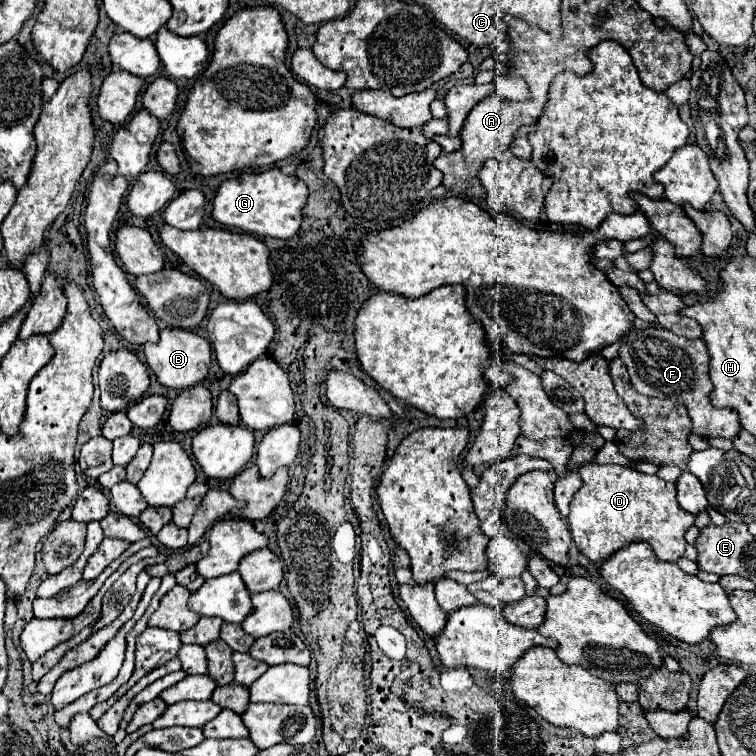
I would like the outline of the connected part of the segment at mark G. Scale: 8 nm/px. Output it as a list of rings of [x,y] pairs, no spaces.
[[[276,167],[260,173],[242,173],[220,183],[212,203],[212,217],[226,227],[236,227],[260,237],[290,239],[300,229],[302,207],[306,199],[308,187],[304,181],[294,175],[284,175]]]

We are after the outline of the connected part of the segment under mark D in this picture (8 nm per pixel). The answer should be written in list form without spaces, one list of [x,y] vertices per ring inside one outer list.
[[[586,463],[578,469],[582,487],[574,493],[568,515],[568,529],[578,549],[594,563],[602,563],[632,541],[650,543],[654,555],[662,561],[676,562],[684,549],[686,529],[694,523],[694,515],[676,503],[676,485],[656,475],[646,475],[630,467]]]

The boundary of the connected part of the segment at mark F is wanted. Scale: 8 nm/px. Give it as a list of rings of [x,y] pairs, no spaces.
[[[662,327],[630,329],[618,349],[618,357],[624,361],[632,387],[648,397],[674,399],[688,407],[692,421],[692,433],[698,437],[724,437],[732,439],[740,431],[740,419],[736,411],[724,407],[716,409],[710,403],[712,381],[708,377],[708,351],[702,339],[686,339]]]

